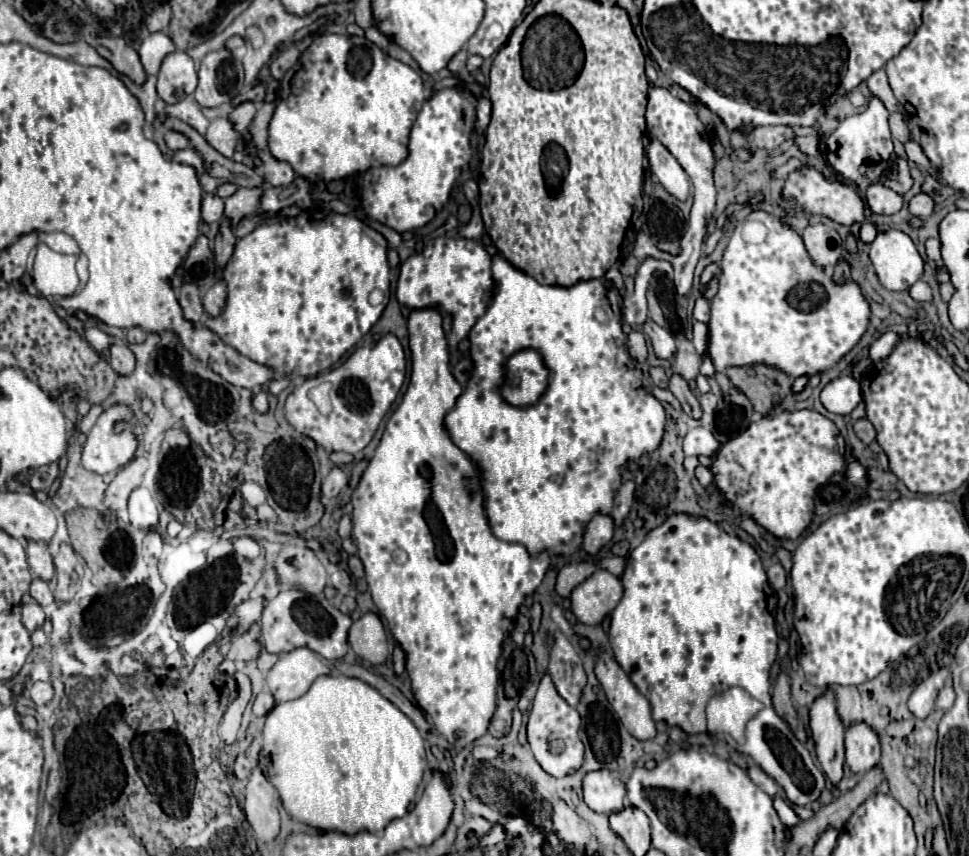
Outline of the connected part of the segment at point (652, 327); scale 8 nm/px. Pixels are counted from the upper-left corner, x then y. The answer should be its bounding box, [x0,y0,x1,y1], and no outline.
[643,321,677,359]

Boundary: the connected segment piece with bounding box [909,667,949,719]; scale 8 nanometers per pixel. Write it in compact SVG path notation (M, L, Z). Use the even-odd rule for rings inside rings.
M941 667L939 671L935 671L933 675L929 675L923 683L917 685L917 689L913 691L913 695L909 697L909 711L913 715L917 715L919 719L923 719L923 717L927 717L935 709L937 693L945 685L947 675L949 675L949 669Z

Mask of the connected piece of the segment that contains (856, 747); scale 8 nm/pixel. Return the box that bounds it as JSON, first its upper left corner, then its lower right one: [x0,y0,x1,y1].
[845,723,881,773]

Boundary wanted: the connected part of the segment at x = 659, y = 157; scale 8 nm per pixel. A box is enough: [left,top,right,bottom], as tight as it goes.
[645,139,691,201]

